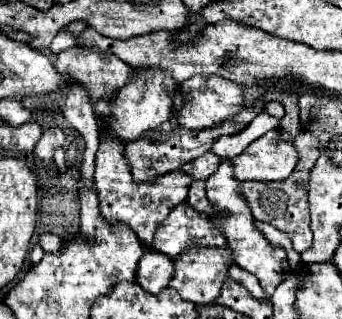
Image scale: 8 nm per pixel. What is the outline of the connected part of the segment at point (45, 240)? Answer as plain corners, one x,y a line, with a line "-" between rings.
43,234
37,242
41,244
41,248
43,248
45,252
59,252
59,250
63,248
63,244
65,244
65,240
61,240
61,238
55,236
55,234

